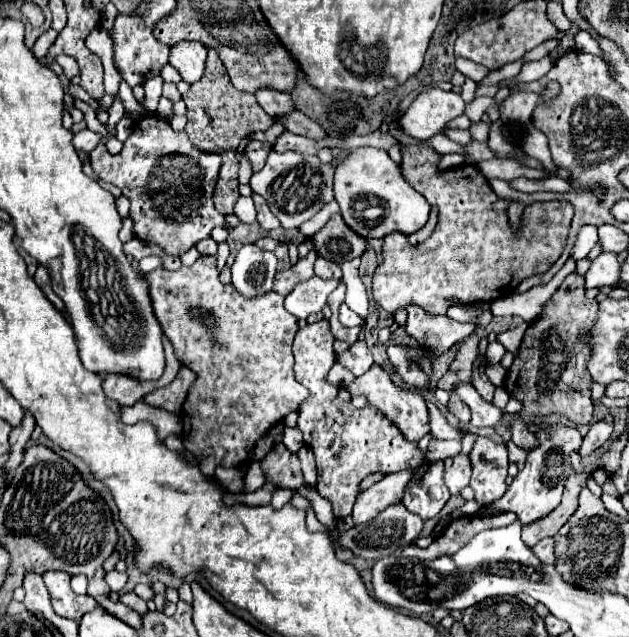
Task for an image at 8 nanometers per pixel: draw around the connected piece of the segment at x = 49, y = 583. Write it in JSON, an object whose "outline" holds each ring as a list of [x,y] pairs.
{"outline":[[[48,571],[42,575],[46,589],[50,593],[50,601],[54,611],[60,617],[66,619],[74,619],[80,621],[84,613],[88,613],[90,609],[96,607],[94,597],[90,595],[76,595],[70,587],[70,575],[62,573],[62,571]]]}

